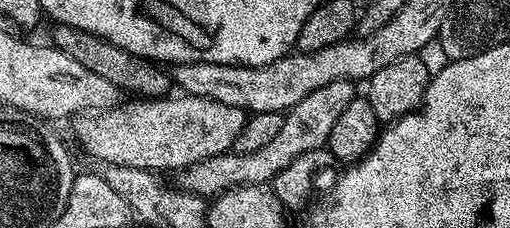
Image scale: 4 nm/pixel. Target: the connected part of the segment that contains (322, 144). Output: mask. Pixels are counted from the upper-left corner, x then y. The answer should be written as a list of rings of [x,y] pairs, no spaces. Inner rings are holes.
[[[337,80],[328,82],[328,86],[320,86],[320,90],[312,90],[312,94],[308,94],[308,98],[300,98],[300,102],[296,102],[296,106],[292,106],[290,111],[283,115],[280,130],[277,132],[276,138],[272,138],[272,142],[268,142],[268,146],[254,150],[252,154],[240,154],[231,150],[224,153],[223,156],[213,156],[202,162],[196,162],[181,173],[181,187],[196,196],[213,198],[219,192],[226,192],[229,188],[239,188],[242,184],[264,184],[273,181],[274,176],[280,174],[280,170],[284,170],[284,166],[288,166],[288,162],[300,158],[300,154],[308,154],[308,150],[326,148],[329,145],[332,125],[340,119],[340,113],[348,107],[348,102],[356,99],[354,88],[355,85],[349,80]]]

